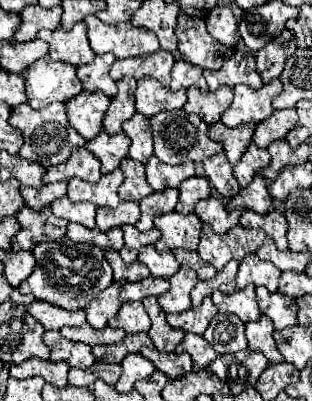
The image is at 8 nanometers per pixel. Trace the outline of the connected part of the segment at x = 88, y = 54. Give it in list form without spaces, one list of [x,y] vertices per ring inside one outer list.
[[[77,22],[69,32],[65,32],[63,28],[39,30],[39,38],[43,38],[49,44],[49,56],[53,60],[79,66],[95,58],[95,52],[87,40],[85,22]]]

